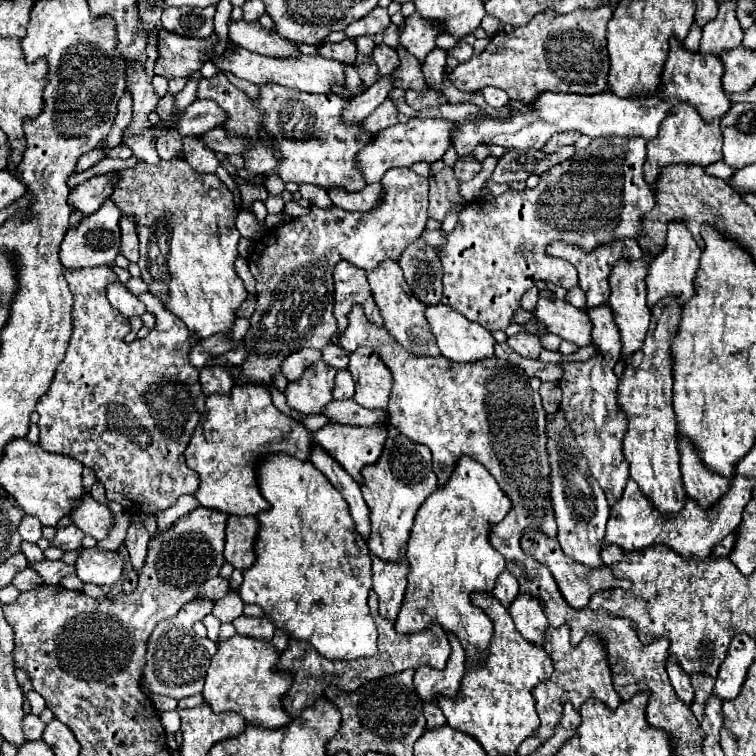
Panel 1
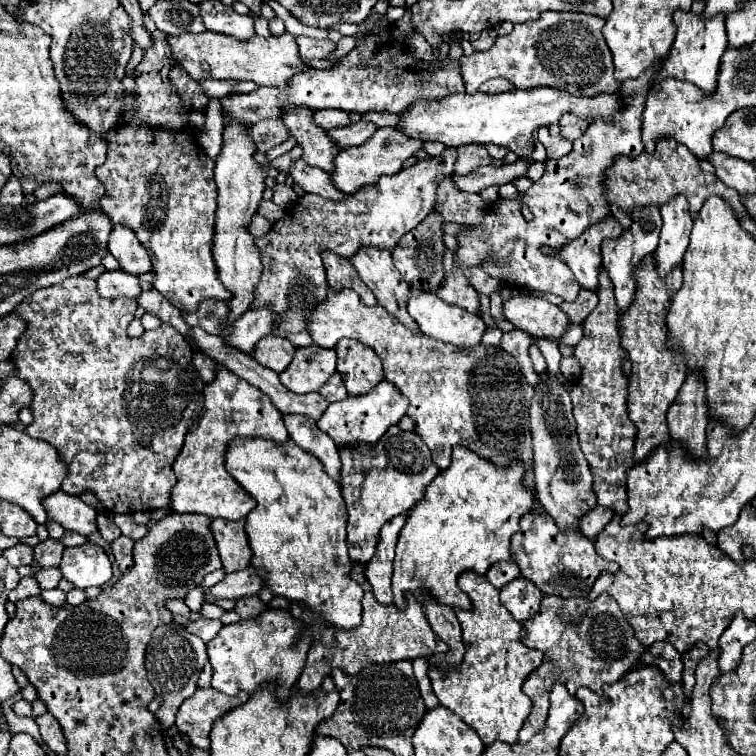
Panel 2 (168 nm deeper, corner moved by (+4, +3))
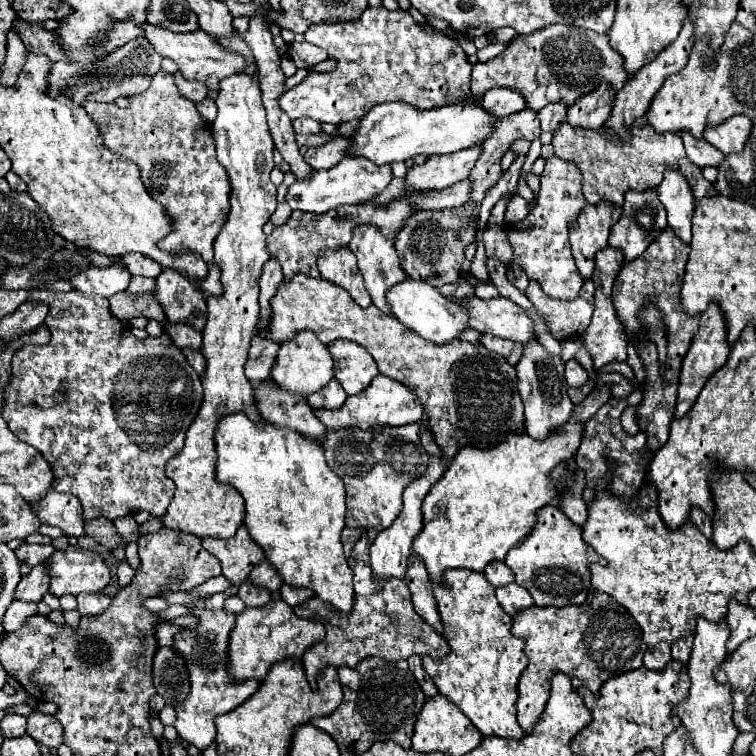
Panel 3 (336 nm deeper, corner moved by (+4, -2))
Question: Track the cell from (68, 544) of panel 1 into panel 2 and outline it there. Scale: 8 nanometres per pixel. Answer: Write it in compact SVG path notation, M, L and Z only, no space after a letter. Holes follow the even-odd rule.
M46 539L34 547L34 559L40 567L58 567L64 553L64 543L60 539Z

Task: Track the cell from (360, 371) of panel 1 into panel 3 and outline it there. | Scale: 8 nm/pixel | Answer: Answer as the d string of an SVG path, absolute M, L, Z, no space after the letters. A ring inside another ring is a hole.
M336 340L328 344L334 360L334 378L342 384L346 394L360 394L378 374L374 358L356 342Z

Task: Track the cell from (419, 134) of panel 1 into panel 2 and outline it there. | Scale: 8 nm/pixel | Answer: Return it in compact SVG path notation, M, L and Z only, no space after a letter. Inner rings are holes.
M380 127L366 143L344 149L344 151L340 151L340 155L336 155L336 169L332 171L332 181L336 183L336 187L340 191L354 195L362 185L376 183L382 175L398 173L402 169L402 163L408 157L412 157L414 153L418 153L422 149L422 145L424 145L424 141L408 137L406 133L402 133L396 127Z

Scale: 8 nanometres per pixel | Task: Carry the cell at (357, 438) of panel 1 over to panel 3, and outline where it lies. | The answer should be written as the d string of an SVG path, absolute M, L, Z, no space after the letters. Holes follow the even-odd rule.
M378 374L364 392L360 392L356 396L348 396L346 402L340 408L336 408L336 410L320 408L320 410L314 410L314 412L328 430L340 430L340 428L350 428L350 426L370 430L370 428L402 426L402 424L408 424L408 422L418 422L424 414L424 408L418 400L418 394L412 388L408 388L408 386L396 382L396 380L390 380L388 376Z

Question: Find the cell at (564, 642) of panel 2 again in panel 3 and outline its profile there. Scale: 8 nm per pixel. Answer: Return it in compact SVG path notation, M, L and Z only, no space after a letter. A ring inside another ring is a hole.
M598 594L592 602L582 606L530 606L522 608L512 616L512 634L524 636L524 652L528 656L528 666L518 682L518 722L526 734L540 718L546 702L550 680L556 672L564 672L572 678L573 685L586 686L596 696L600 686L624 672L642 666L642 656L646 644L642 644L642 630L638 622L620 606L610 594Z

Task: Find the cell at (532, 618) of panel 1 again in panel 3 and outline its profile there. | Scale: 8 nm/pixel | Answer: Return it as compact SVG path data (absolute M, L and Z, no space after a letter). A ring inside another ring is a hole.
M516 582L496 588L496 598L498 598L500 606L504 608L504 612L510 614L510 616L516 614L516 610L528 608L528 606L534 604L534 602L532 602L532 596L528 594L528 590L524 590L524 588L518 586Z

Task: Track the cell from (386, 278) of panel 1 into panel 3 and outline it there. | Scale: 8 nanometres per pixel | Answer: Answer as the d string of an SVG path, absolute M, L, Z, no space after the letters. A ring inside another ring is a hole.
M360 224L352 232L352 240L350 240L348 248L358 258L358 268L362 272L362 276L364 276L364 284L366 284L366 290L370 292L370 296L372 296L374 306L378 306L384 314L390 314L388 304L384 302L384 294L388 292L388 286L394 286L396 282L402 282L406 278L406 274L404 274L404 270L400 266L400 258L398 258L396 250L394 250L394 240L392 238L386 238L372 224Z

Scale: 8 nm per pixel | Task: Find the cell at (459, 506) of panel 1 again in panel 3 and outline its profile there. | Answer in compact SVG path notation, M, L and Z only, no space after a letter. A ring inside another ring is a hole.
M610 386L594 388L582 402L578 402L570 414L570 420L560 426L560 430L554 430L548 438L544 440L534 440L526 432L514 434L508 432L508 438L492 448L460 448L456 456L452 458L448 470L444 476L432 486L428 496L424 498L424 530L422 534L414 540L412 552L420 556L426 562L430 580L436 584L442 584L442 572L446 568L474 568L474 570L484 570L484 566L492 560L504 560L506 552L518 544L536 524L536 512L550 504L558 494L556 494L556 484L550 478L552 470L560 464L572 466L574 468L574 456L582 440L582 428L584 422L590 420L600 406L604 406L610 400Z

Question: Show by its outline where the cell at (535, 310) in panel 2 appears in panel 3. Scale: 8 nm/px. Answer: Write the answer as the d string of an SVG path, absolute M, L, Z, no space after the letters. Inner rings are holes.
M470 294L470 298L466 296L458 304L468 312L470 328L478 332L488 332L514 342L526 342L528 338L534 338L532 320L508 298L480 300L476 294Z

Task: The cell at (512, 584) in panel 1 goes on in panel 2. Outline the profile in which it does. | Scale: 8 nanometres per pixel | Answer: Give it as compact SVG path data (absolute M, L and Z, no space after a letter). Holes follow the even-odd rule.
M508 559L508 561L500 561L500 563L492 565L492 569L488 569L488 573L486 573L486 579L488 579L496 589L502 589L502 587L508 585L510 581L514 581L518 575L520 575L518 565L514 565L512 559Z

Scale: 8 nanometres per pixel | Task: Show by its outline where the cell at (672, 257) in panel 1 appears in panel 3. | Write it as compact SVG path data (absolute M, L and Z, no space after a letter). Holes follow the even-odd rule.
M666 170L664 180L658 186L658 198L668 212L668 224L674 230L674 234L680 240L690 242L690 218L694 210L694 196L686 178L676 170Z

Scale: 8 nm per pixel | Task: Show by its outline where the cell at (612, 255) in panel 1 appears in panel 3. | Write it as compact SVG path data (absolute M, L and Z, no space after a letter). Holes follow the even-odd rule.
M608 202L586 204L578 214L576 222L570 226L572 256L584 280L592 276L596 252L608 246L608 234L616 220L614 206L616 204L608 204Z

